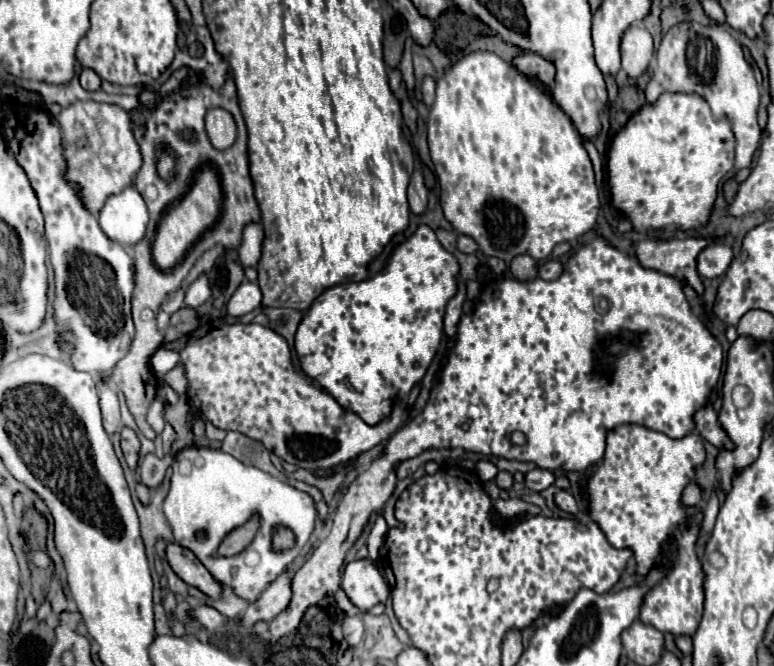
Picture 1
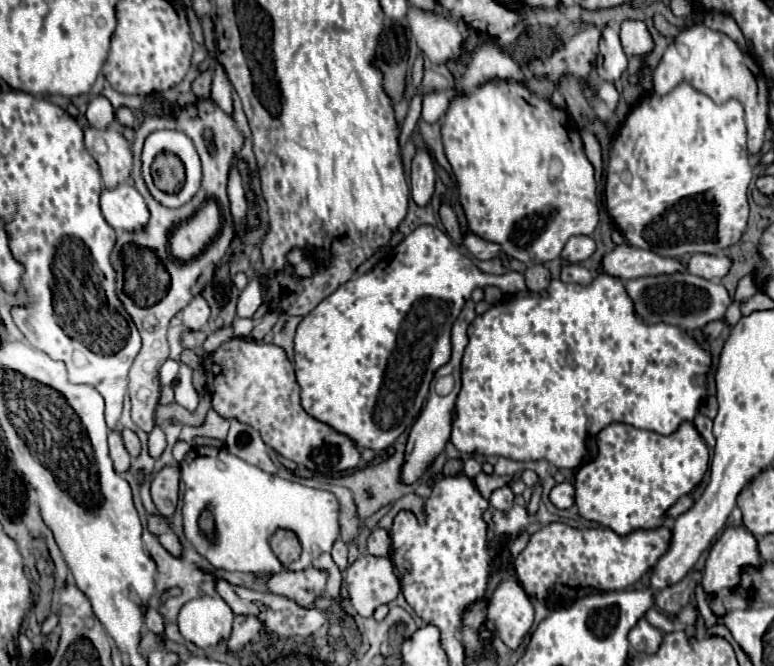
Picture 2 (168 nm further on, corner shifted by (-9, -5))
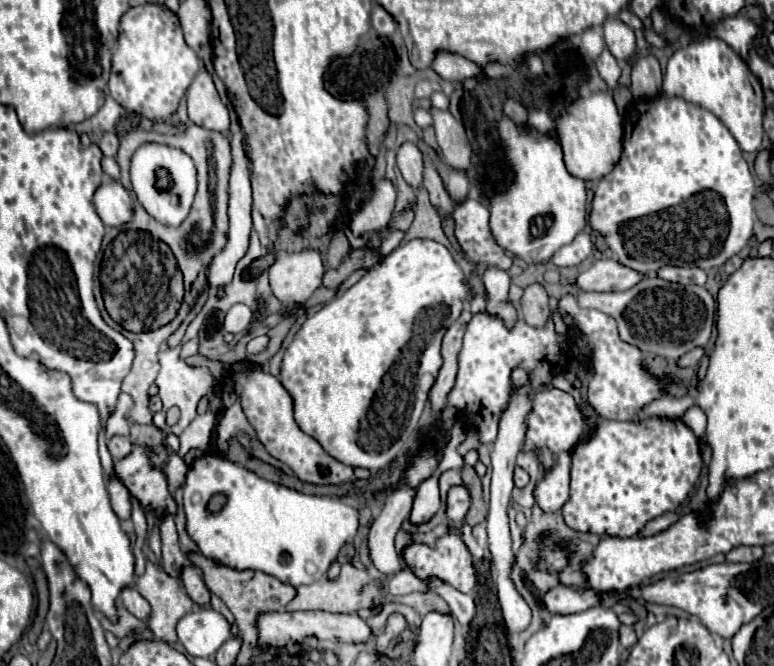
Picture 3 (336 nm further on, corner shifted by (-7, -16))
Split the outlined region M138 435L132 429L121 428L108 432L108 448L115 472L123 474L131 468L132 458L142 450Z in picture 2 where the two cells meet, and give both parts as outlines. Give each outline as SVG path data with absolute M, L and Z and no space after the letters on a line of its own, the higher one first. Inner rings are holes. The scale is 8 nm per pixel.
M121 428L119 429L119 432L121 434L123 444L125 444L127 452L129 452L129 456L132 458L138 457L142 450L140 439L137 437L138 435L135 434L132 429L127 428Z
M119 429L108 432L108 448L115 472L123 474L131 468L132 457L123 444Z

